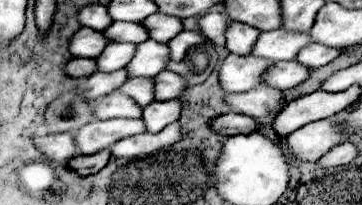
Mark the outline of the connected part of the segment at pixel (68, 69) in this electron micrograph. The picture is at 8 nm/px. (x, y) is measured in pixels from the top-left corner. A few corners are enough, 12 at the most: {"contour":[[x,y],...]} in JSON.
{"contour":[[69,59],[65,75],[73,79],[95,73],[95,59]]}

